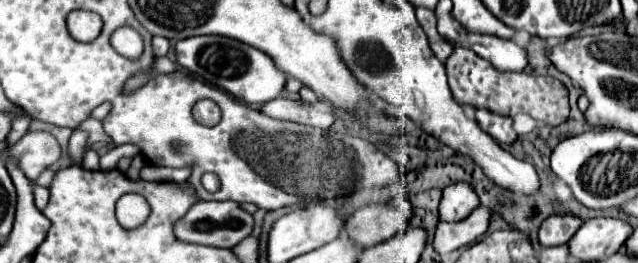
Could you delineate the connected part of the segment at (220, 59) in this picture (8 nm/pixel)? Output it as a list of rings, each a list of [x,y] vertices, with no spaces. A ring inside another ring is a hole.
[[[200,35],[182,39],[176,43],[176,61],[184,65],[184,69],[188,69],[190,73],[228,91],[248,105],[262,105],[276,99],[286,85],[286,75],[278,71],[276,65],[272,65],[272,59],[268,55],[230,37]],[[194,55],[198,55],[198,59],[194,59]]]

